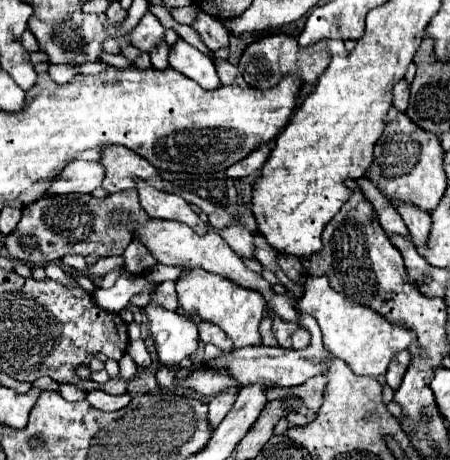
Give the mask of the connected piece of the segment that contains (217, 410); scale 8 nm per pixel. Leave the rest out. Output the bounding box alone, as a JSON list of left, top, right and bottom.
[207,392,235,428]

